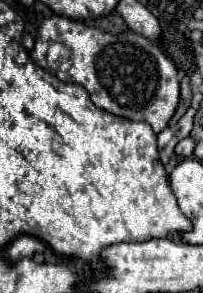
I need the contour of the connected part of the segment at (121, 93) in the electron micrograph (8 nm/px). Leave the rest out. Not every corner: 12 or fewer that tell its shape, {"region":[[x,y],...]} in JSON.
{"region":[[62,16],[30,58],[54,42],[74,56],[58,80],[110,114],[160,132],[180,100],[178,70],[136,32],[112,36]]}

